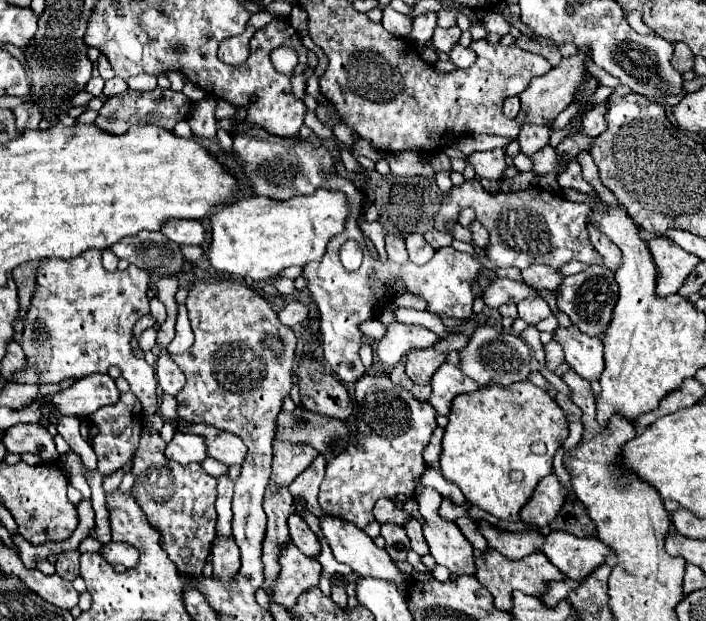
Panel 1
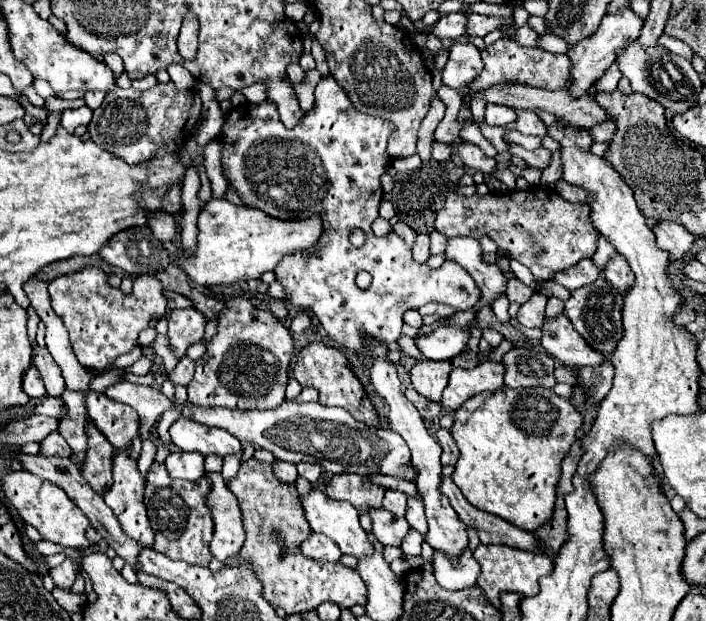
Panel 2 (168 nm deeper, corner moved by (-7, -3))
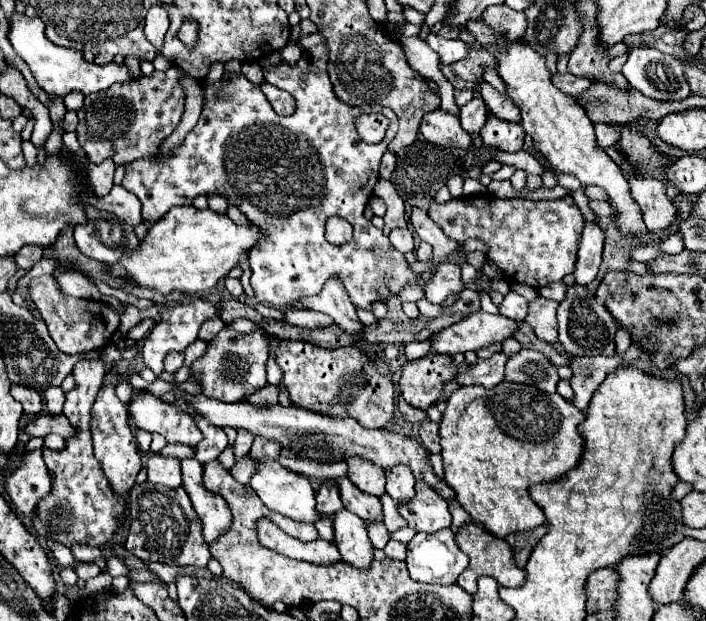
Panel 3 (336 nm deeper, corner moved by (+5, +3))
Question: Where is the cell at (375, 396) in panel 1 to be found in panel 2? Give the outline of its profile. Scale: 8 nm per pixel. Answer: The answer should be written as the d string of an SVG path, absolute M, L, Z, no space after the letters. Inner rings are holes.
M336 473L326 485L326 495L330 499L344 499L354 505L354 509L364 515L372 509L382 507L386 489L374 483L368 475L358 473Z

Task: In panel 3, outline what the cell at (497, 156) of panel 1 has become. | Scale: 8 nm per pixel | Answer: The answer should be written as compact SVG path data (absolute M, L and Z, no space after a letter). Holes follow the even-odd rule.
M442 109L428 111L420 123L420 133L426 141L442 147L462 147L466 149L472 143L472 137L460 127L458 115L446 113Z

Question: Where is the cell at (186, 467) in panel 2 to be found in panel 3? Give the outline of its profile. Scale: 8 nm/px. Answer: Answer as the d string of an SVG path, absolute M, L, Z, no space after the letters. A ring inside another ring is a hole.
M150 455L146 461L146 471L148 471L148 481L156 485L166 485L166 487L180 487L182 485L182 473L180 473L180 461L172 457L162 457L162 455Z

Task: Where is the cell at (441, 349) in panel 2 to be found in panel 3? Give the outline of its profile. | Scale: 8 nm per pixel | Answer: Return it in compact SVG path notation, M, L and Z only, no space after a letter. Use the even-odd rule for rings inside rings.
M478 311L434 335L432 349L436 353L448 353L448 355L478 351L494 343L504 343L516 333L518 327L520 327L518 321Z

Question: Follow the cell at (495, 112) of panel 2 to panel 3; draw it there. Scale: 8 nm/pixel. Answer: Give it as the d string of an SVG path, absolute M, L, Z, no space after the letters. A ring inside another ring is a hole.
M474 97L470 103L466 103L460 113L460 123L462 123L462 129L466 133L478 133L482 129L482 125L486 123L486 117L488 117L488 107L484 105L484 101L480 97Z

